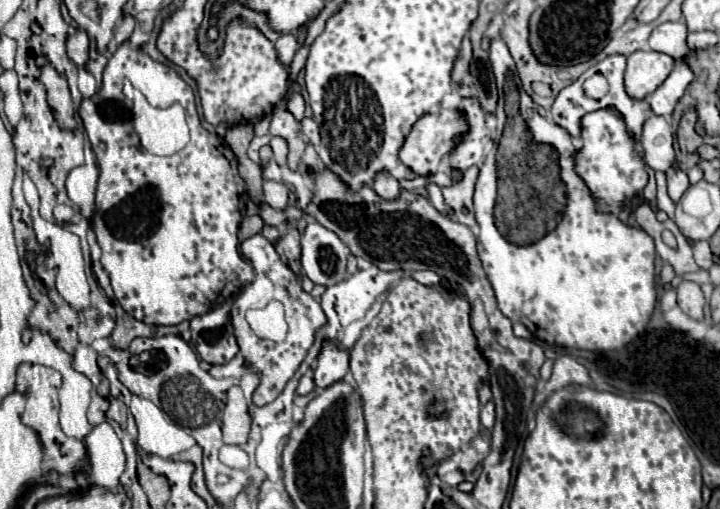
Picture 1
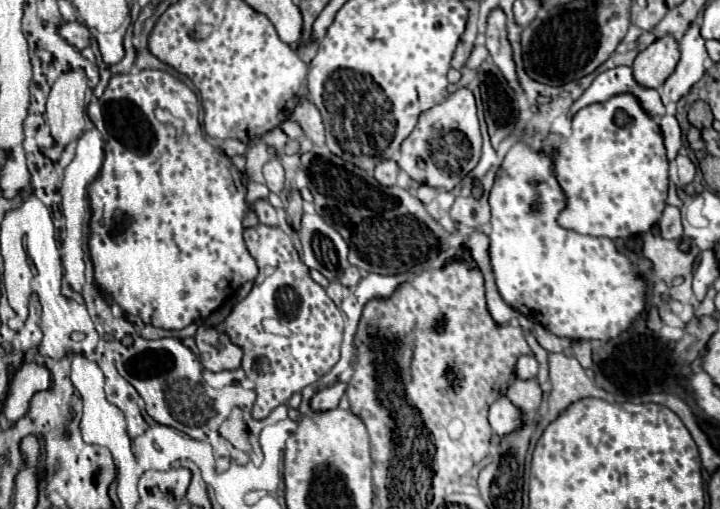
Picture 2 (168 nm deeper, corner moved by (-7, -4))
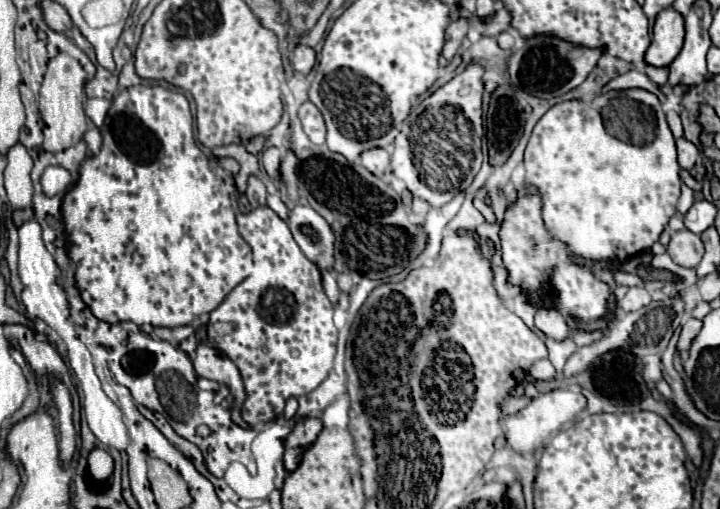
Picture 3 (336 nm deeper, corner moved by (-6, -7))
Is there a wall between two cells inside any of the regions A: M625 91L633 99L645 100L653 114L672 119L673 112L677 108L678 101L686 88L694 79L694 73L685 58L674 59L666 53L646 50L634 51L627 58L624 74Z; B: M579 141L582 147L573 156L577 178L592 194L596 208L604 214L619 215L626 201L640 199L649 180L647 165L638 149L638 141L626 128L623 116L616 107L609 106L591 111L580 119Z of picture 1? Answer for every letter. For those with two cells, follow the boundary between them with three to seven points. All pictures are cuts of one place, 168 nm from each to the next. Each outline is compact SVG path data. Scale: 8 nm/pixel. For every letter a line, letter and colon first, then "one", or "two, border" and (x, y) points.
A: two, border (675, 60), (670, 72), (645, 99)
B: one

